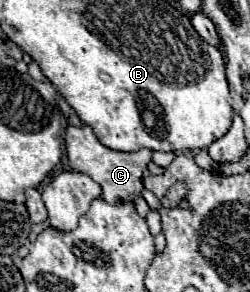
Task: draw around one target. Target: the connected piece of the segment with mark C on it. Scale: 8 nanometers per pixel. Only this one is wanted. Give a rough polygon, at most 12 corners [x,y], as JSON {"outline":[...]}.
{"outline":[[90,126],[66,128],[72,172],[108,204],[142,196],[150,150],[116,152]]}

